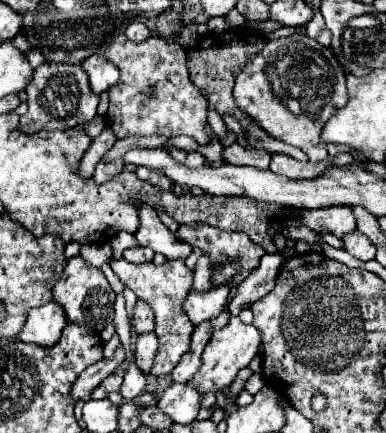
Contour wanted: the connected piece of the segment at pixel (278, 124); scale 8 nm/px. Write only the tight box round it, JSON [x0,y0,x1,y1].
[234,33,366,161]

